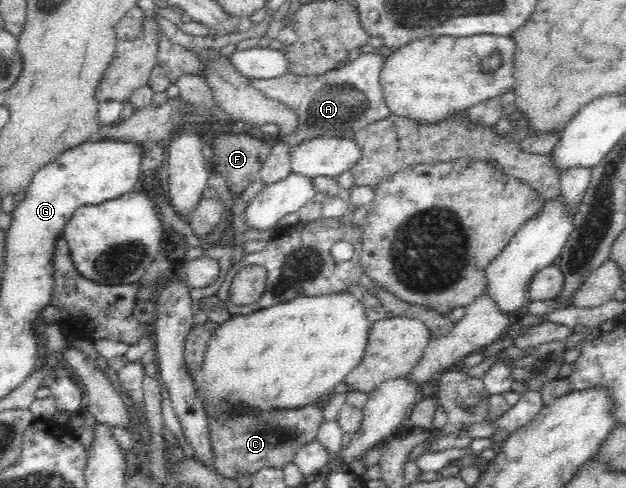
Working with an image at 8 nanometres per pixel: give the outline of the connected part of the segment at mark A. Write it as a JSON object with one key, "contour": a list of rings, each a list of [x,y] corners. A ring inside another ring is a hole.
{"contour":[[[362,53],[357,59],[343,63],[321,75],[298,76],[287,72],[276,78],[250,78],[250,84],[265,97],[284,103],[298,115],[298,131],[282,139],[290,147],[315,137],[337,137],[353,139],[357,132],[367,125],[386,119],[390,114],[383,99],[380,75],[385,56]]]}

